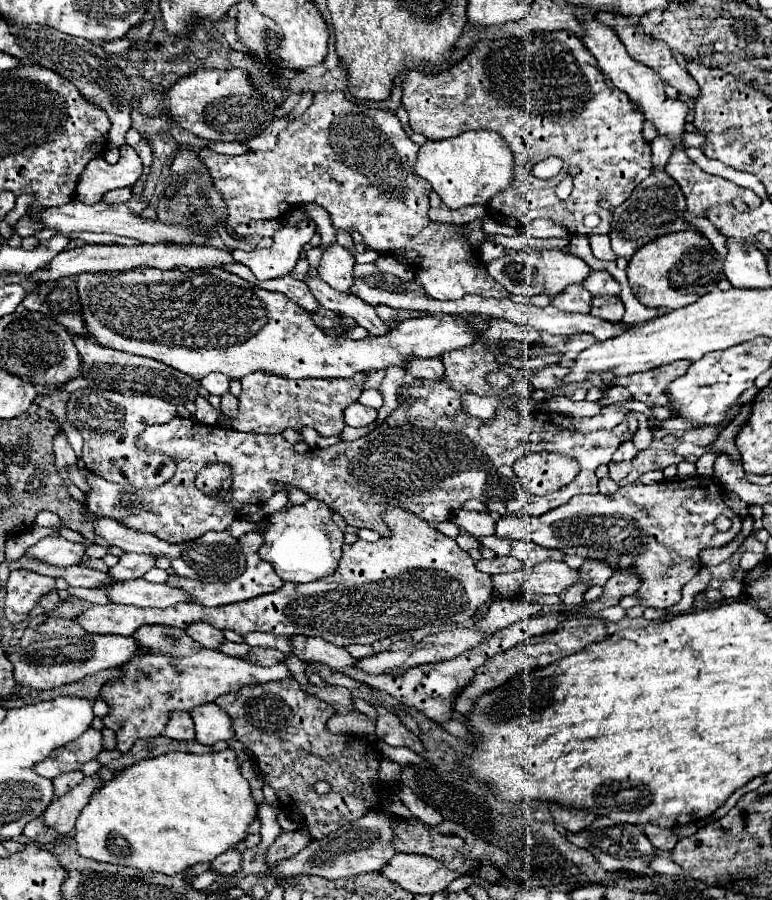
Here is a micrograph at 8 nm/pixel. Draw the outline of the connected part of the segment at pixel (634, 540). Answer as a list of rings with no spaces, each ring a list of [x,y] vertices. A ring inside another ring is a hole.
[[[692,477],[678,481],[660,481],[652,485],[630,483],[620,487],[616,495],[576,495],[566,505],[556,507],[540,517],[500,517],[496,523],[496,535],[506,539],[526,539],[534,541],[548,549],[566,551],[570,555],[578,555],[584,559],[598,559],[616,569],[632,571],[640,577],[640,589],[634,593],[638,597],[638,605],[626,611],[626,617],[642,617],[648,607],[666,609],[680,601],[682,587],[692,579],[692,575],[700,569],[698,553],[704,547],[724,547],[732,543],[740,533],[740,517],[724,503],[722,489],[710,477]],[[718,515],[726,515],[732,521],[732,527],[726,533],[714,529],[714,519]]]

